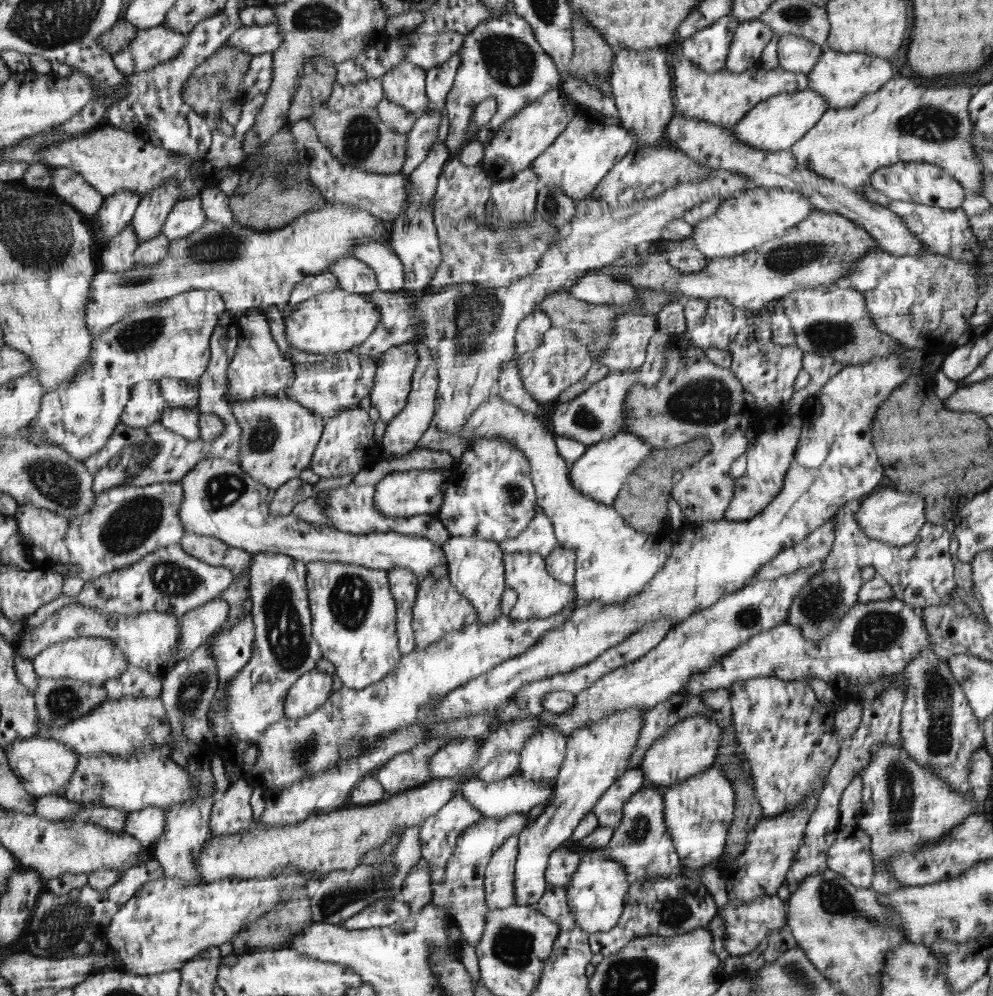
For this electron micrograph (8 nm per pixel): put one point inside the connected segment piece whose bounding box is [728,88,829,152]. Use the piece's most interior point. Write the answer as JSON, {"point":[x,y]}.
{"point":[777,123]}

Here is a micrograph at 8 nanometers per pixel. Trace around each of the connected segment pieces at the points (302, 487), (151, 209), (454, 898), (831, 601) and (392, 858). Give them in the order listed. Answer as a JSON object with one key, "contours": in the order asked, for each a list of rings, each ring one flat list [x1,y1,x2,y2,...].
{"contours":[[[299,477,289,480,275,490,274,500,271,502,271,513,280,516,290,515,298,502,314,494,314,485,302,482]],[[171,180,140,199,131,220,139,245,162,234,163,224,167,222,167,216,178,202,181,192,177,181]],[[515,812,504,818,483,817,478,823,468,827,456,844,451,860,445,865,444,880,436,886,431,903,444,909,454,925,460,928,465,940,476,946,482,938,486,926,487,900,485,897,485,873,494,852,513,835,527,828,529,812]],[[852,500,838,509,832,519,835,520,835,541,831,552,824,558,811,582,793,598,789,606,789,617,786,622,800,627,804,638,812,644,822,642,822,638,837,625,837,622,858,600,860,587,864,584,860,578,860,570,866,566,874,566,876,574,887,582,898,600,904,601,915,610,929,606,940,606,955,601,956,582,954,569,958,563,954,553,954,537,943,525,927,522,918,536,904,546,894,546,866,536,856,522,856,511,862,500]],[[416,825,404,830,395,851,382,857,378,863,359,865,352,870,333,871,321,878,320,886,312,897,312,920,321,924,341,925,354,914,372,906,375,900,399,897,406,878,423,859,418,827]]]}

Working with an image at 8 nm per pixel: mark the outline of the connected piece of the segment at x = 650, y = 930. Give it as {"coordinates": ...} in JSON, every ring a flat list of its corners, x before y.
{"coordinates":[[676,877,674,880,656,879,652,885,644,885,631,879,624,913,616,926,608,932,589,934,592,952,611,957,636,937,646,935,671,937,708,927,717,914,716,903,703,881,693,882,685,877]]}

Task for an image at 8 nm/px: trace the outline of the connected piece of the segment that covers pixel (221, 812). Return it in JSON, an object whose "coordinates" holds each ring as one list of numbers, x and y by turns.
{"coordinates":[[244,778,236,780,221,798,216,798,211,812,211,836,240,834,254,823,250,796,251,785]]}

